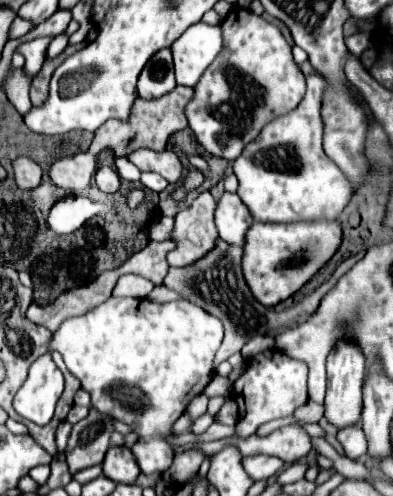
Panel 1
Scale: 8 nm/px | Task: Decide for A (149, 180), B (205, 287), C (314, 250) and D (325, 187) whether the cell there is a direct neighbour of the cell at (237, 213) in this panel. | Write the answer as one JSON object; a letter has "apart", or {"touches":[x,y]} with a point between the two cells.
{"A":"apart","B":{"touches":[229,243]},"C":{"touches":[245,234]},"D":{"touches":[245,206]}}

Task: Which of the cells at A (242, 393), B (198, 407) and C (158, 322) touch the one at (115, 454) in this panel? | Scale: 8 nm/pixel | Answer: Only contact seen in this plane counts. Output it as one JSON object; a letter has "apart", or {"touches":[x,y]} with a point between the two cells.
{"A":"apart","B":"apart","C":{"touches":[135,460]}}

